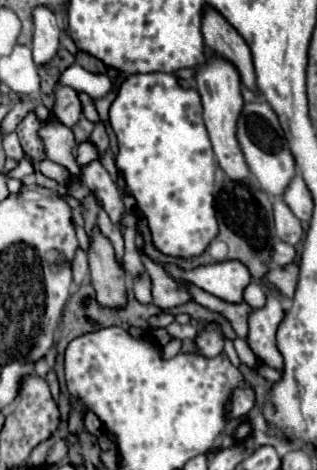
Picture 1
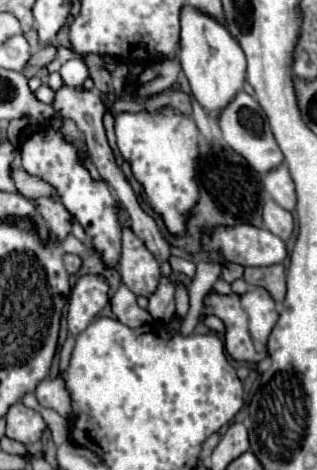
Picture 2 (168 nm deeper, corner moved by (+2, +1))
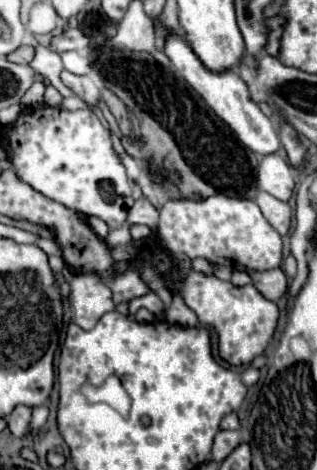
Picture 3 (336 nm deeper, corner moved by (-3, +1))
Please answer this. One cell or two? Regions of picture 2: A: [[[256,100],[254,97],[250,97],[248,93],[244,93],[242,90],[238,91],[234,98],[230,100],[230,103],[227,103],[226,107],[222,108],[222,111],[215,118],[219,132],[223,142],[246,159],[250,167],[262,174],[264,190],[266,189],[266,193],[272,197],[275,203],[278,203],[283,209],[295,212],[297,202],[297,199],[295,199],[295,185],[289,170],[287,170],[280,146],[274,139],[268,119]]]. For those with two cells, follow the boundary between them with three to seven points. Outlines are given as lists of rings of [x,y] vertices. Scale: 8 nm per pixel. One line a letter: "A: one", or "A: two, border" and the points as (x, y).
A: two, border (283, 162), (272, 167), (262, 174)

